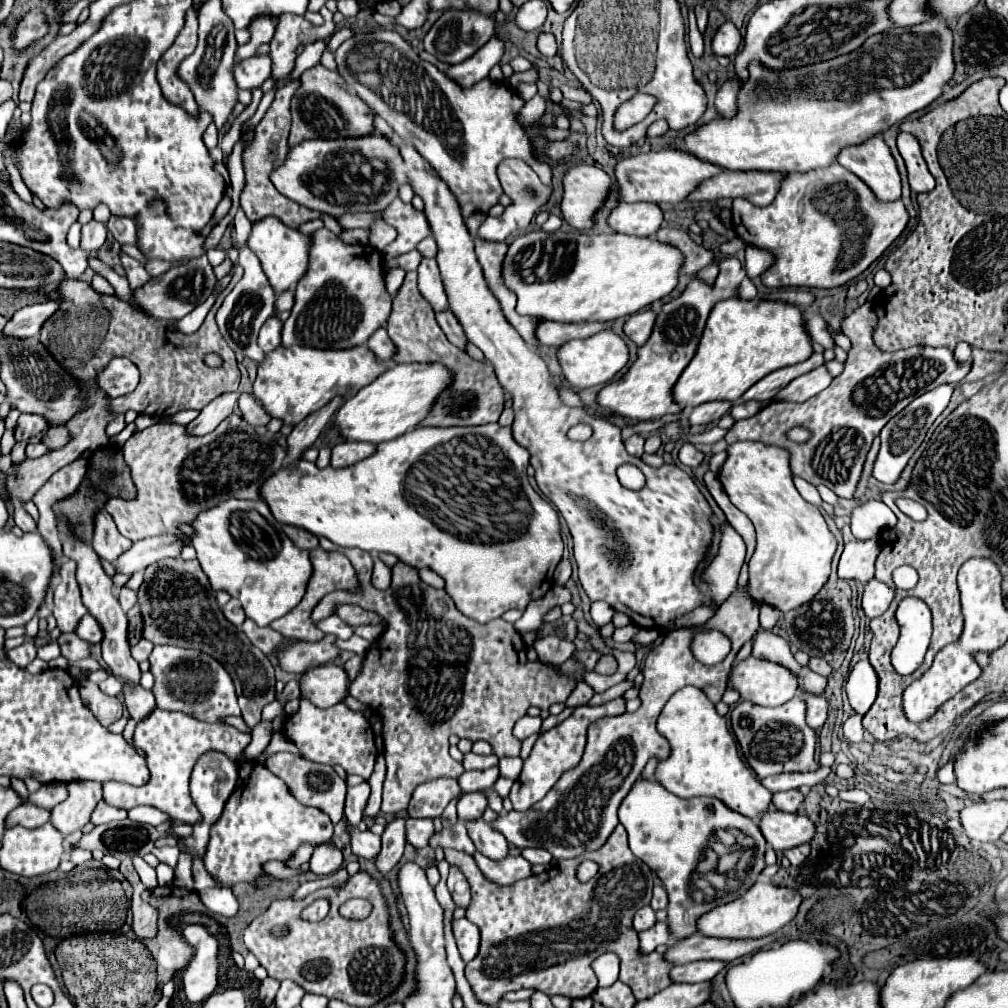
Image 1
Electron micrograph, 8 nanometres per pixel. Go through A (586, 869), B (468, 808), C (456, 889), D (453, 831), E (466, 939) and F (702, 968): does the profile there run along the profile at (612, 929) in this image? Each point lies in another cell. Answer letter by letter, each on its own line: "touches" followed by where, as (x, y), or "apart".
A: touches (593, 877)
B: apart
C: touches (467, 882)
D: touches (458, 850)
E: touches (480, 938)
F: touches (668, 974)

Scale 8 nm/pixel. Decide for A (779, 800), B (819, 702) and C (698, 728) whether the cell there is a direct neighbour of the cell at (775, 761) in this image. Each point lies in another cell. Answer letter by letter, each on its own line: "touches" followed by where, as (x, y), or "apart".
A: apart
B: touches (805, 713)
C: touches (742, 757)

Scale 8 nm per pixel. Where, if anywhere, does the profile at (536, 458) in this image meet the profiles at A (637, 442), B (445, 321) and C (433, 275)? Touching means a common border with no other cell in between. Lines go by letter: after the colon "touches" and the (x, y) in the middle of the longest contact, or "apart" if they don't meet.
A: touches (627, 450)
B: touches (459, 324)
C: touches (442, 283)

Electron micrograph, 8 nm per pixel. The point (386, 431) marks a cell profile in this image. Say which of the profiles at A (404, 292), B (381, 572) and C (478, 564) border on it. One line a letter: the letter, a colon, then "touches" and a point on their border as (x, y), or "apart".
A: touches (441, 391)
B: apart
C: touches (398, 436)

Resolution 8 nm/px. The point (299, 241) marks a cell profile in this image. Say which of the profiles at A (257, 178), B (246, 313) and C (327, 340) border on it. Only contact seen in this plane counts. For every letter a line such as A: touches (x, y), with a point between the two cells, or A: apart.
A: touches (277, 218)
B: touches (261, 268)
C: touches (307, 263)

